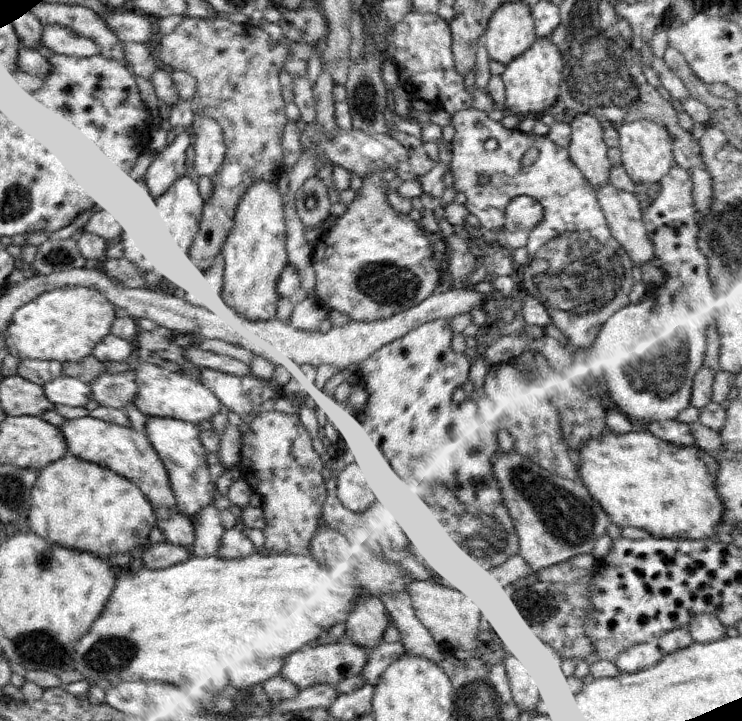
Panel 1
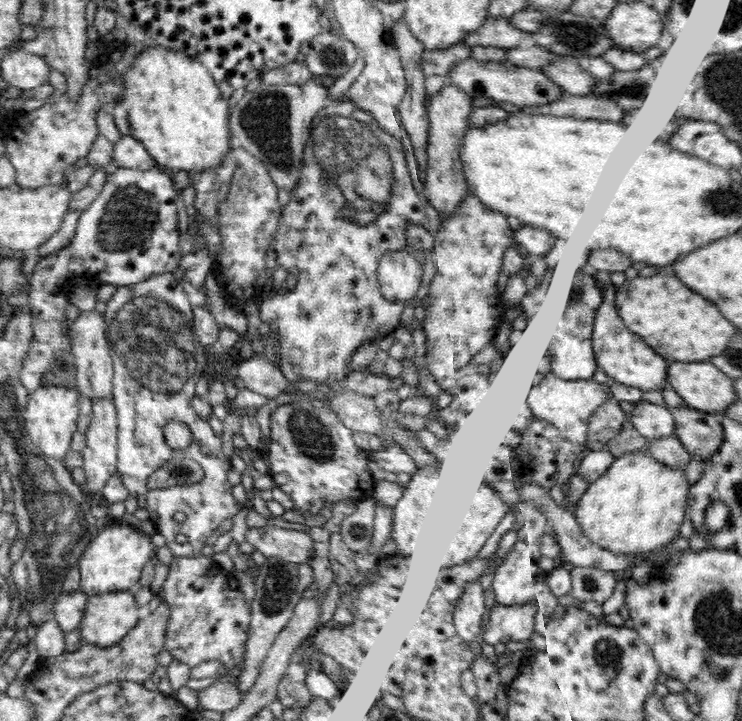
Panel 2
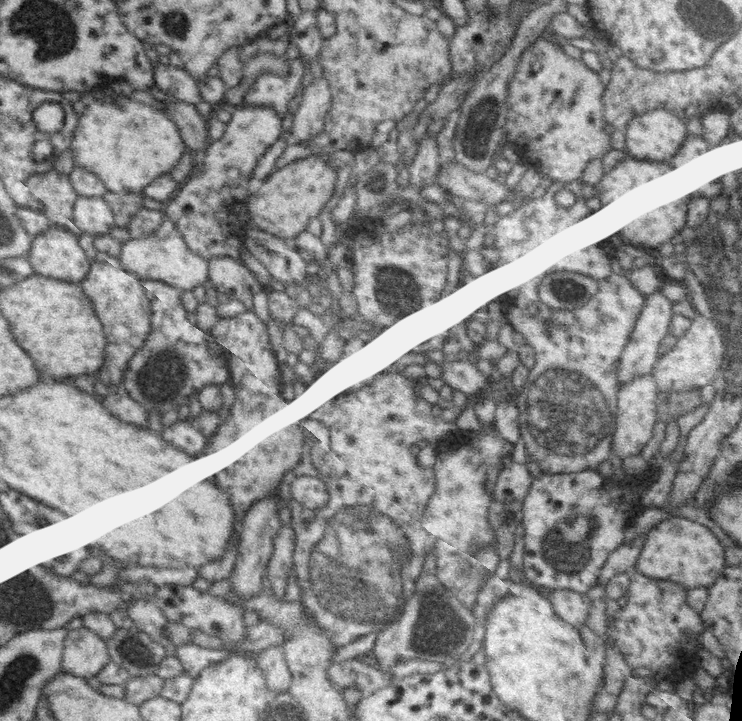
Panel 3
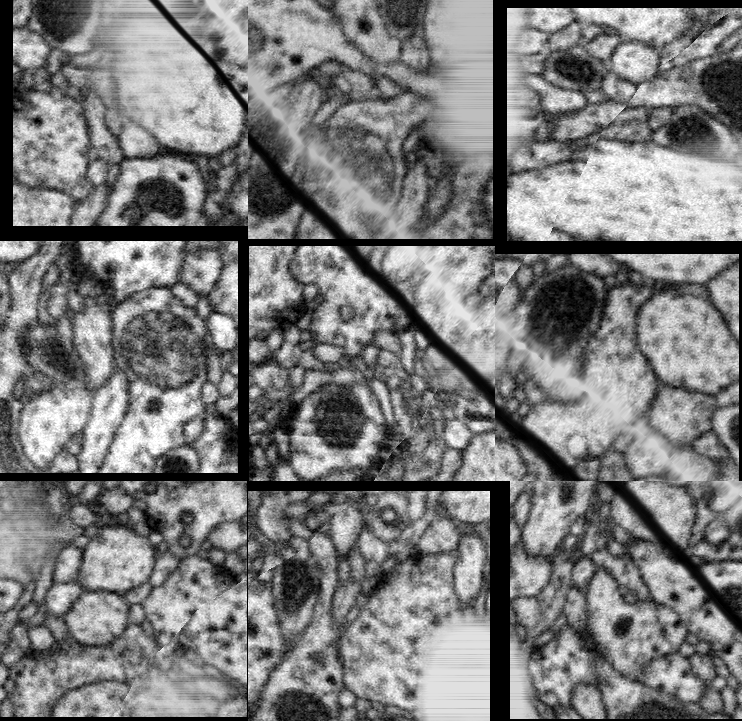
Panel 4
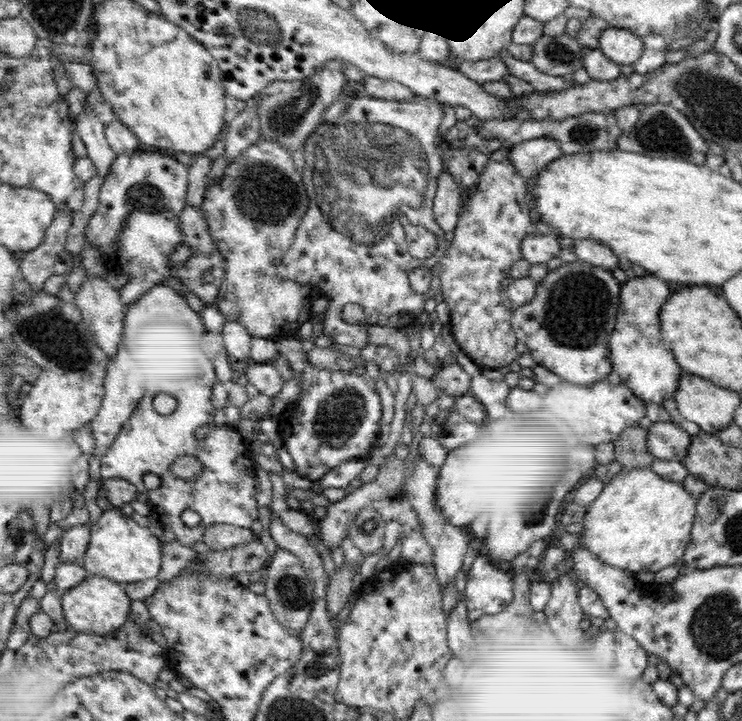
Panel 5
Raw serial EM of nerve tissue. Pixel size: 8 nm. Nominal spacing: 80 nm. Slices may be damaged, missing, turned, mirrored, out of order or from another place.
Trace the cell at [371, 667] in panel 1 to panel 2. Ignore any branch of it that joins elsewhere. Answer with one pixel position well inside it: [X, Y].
[434, 63]

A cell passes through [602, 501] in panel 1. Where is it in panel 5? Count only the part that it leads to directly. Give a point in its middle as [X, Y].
[171, 90]

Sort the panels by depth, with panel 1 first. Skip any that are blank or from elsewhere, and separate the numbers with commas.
1, 2, 3, 4, 5

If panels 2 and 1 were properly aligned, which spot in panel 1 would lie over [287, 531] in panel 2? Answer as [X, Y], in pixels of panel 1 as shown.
[379, 172]

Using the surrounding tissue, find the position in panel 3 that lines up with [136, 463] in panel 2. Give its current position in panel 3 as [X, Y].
[615, 304]

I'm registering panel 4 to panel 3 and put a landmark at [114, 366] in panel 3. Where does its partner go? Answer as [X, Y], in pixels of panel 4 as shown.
[616, 309]

